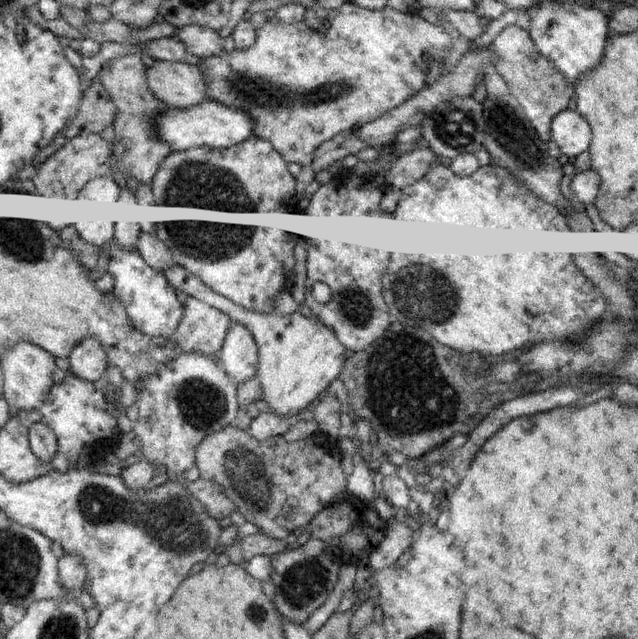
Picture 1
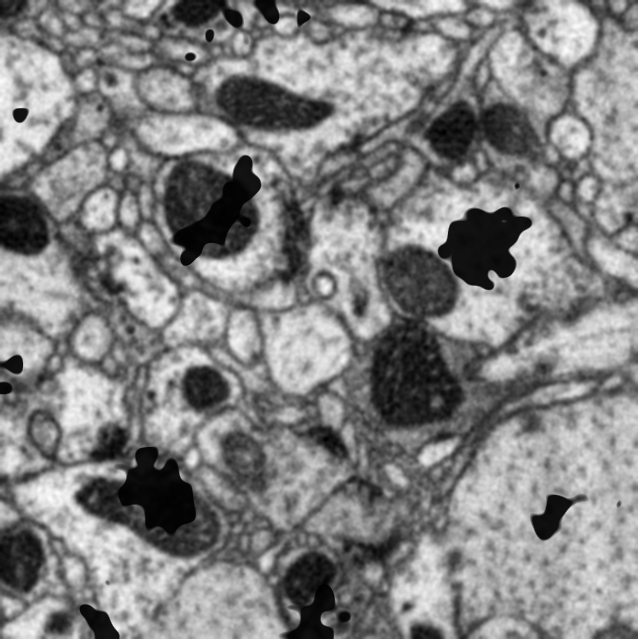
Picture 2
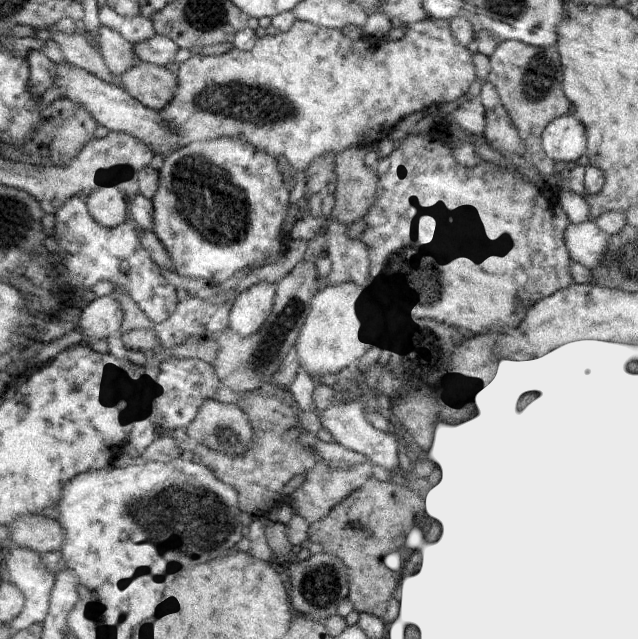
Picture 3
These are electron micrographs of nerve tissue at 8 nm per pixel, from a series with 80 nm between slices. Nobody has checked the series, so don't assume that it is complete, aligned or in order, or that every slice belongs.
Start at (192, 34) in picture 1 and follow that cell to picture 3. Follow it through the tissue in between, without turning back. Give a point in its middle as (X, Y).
(157, 50)

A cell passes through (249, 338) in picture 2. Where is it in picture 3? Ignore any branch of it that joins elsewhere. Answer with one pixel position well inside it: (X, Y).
(252, 309)

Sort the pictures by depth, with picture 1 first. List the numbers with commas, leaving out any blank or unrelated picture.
1, 2, 3

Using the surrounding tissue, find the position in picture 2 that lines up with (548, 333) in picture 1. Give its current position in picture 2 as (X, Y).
(548, 326)

